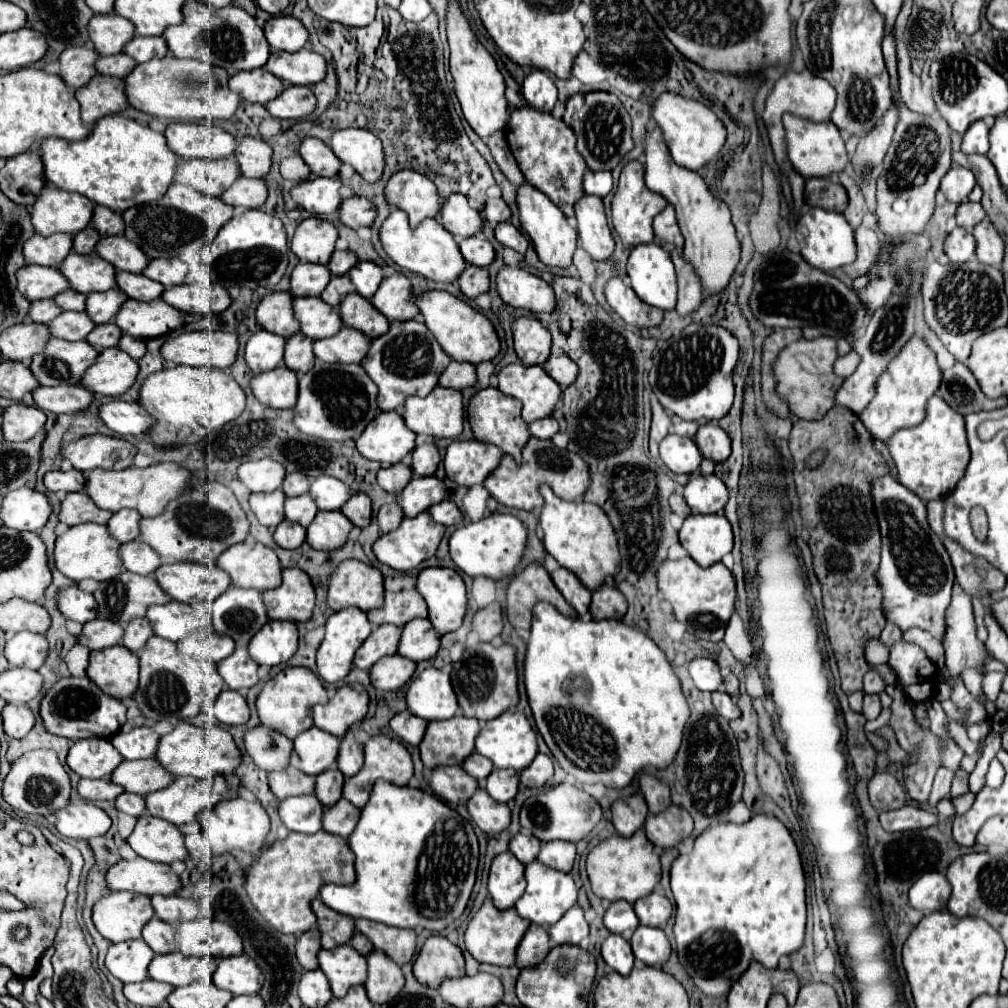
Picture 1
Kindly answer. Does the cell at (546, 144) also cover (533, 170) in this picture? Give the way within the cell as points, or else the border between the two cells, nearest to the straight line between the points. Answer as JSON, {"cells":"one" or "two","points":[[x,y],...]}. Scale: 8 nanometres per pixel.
{"cells":"one","points":[[549,174]]}

